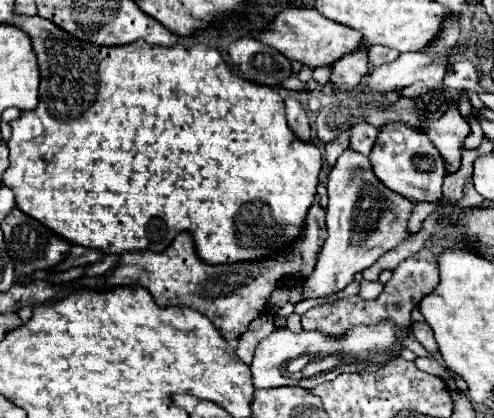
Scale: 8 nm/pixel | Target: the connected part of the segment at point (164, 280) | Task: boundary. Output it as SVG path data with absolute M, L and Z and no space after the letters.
M314 204L308 212L306 218L306 228L302 232L304 236L300 240L296 240L296 244L290 244L286 250L280 250L278 256L274 258L266 258L264 262L240 262L240 264L220 264L220 266L210 266L198 260L196 250L192 246L192 236L188 232L182 232L176 236L176 240L168 246L168 250L156 254L156 252L126 252L120 256L118 264L106 272L106 288L116 288L116 286L130 286L132 282L140 284L142 288L146 288L152 298L156 300L156 304L160 306L188 306L200 314L204 314L208 320L212 320L212 324L220 330L220 334L226 340L238 340L250 326L250 322L254 318L258 318L258 314L262 314L264 310L268 310L266 298L268 294L280 286L280 282L286 276L300 276L306 278L310 276L310 272L316 266L316 256L326 240L326 212Z

